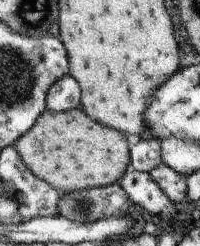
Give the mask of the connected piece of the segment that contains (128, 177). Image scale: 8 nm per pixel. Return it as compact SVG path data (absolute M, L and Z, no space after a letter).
M129 168L119 184L125 189L130 202L139 204L152 216L158 216L165 222L175 220L175 204L163 194L150 173Z

